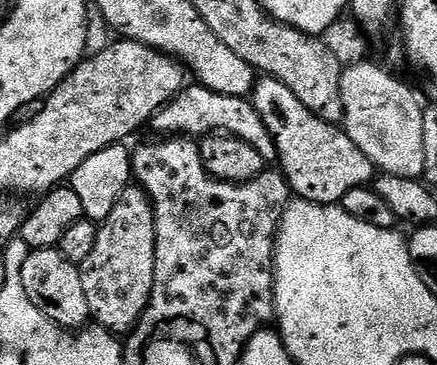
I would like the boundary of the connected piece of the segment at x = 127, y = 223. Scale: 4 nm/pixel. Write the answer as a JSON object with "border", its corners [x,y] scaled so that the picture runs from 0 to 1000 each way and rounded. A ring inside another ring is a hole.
{"border":[[[300,507],[284,518],[284,529],[275,529],[275,551],[265,551],[265,562],[256,570],[256,584],[247,584],[247,595],[233,611],[224,614],[224,647],[220,649],[220,674],[211,679],[206,701],[183,726],[183,770],[192,778],[192,814],[201,814],[201,847],[206,849],[206,874],[227,896],[240,896],[247,907],[263,912],[288,912],[314,888],[334,855],[334,841],[343,830],[348,814],[348,770],[357,759],[357,595],[352,592],[352,564],[343,559],[343,542],[334,526],[314,507]]]}

